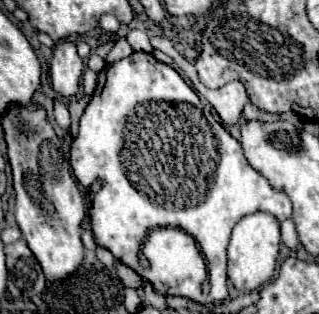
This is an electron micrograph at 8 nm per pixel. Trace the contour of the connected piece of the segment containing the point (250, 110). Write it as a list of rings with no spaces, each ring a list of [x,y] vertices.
[[[246,104],[244,118],[246,120],[260,120],[260,122],[274,122],[274,120],[280,120],[280,114],[272,114],[272,112],[266,112],[254,104]]]

